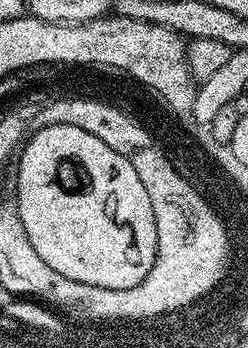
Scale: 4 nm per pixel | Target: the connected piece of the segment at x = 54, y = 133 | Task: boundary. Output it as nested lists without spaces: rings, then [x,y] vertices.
[[[56,123],[38,128],[24,142],[16,165],[17,214],[26,228],[31,247],[39,251],[47,267],[68,279],[104,289],[133,288],[147,279],[157,254],[155,215],[151,211],[151,199],[147,199],[147,187],[143,187],[143,179],[135,175],[133,162],[126,154],[115,152],[82,127]]]

